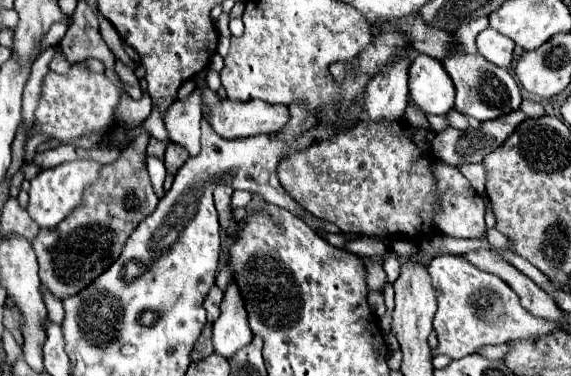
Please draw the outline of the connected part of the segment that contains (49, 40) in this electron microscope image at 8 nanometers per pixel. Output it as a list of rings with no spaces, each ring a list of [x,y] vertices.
[[[62,20],[62,22],[58,22],[58,24],[52,24],[52,28],[50,28],[50,32],[48,32],[48,36],[40,42],[40,46],[38,46],[38,52],[42,52],[44,48],[48,48],[48,46],[54,46],[54,44],[58,44],[58,40],[66,34],[66,30],[68,30],[68,24],[70,22],[66,22],[66,20]]]

